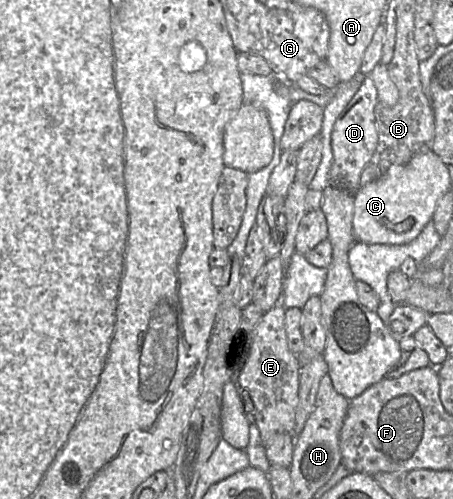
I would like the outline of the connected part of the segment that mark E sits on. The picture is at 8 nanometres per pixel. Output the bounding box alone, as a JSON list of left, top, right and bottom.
[238,304,300,445]

